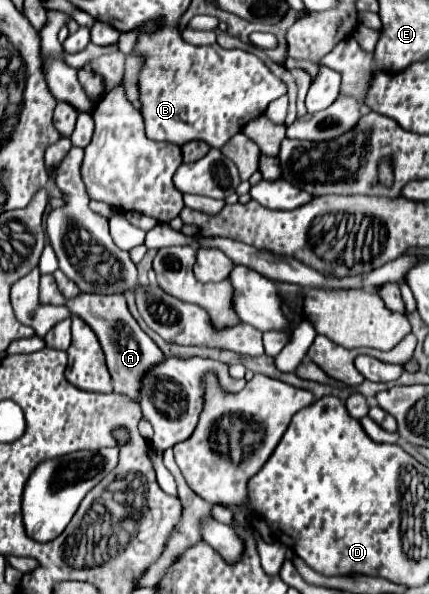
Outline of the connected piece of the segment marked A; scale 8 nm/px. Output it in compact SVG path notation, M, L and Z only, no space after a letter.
M42 275L42 279L40 279L40 303L42 305L66 305L72 315L78 315L84 323L88 323L88 327L92 327L92 331L96 333L96 337L102 345L102 351L106 355L106 365L108 365L108 371L112 375L114 391L122 393L122 395L126 395L138 403L140 385L142 385L144 375L148 371L152 371L152 367L162 363L164 355L158 349L158 345L140 329L136 319L130 315L128 305L126 305L126 297L122 293L116 293L116 295L78 293L76 297L66 299L58 291L52 275Z

